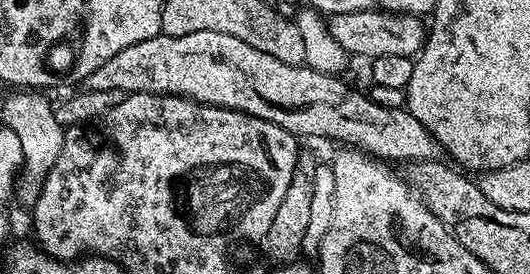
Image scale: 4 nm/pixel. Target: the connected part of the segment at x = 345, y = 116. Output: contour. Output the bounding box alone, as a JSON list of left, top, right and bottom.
[87,31,443,164]

